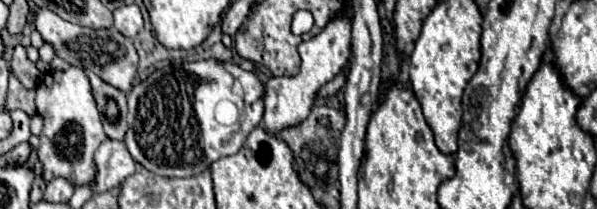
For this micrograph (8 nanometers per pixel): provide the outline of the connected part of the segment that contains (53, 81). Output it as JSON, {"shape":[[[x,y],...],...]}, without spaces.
{"shape":[[[69,67],[65,71],[49,71],[37,87],[37,113],[43,117],[43,131],[39,135],[41,145],[37,159],[43,165],[43,179],[49,183],[55,177],[67,179],[71,185],[95,185],[97,165],[93,161],[95,149],[107,137],[101,127],[99,111],[91,95],[91,85],[83,69]]]}

